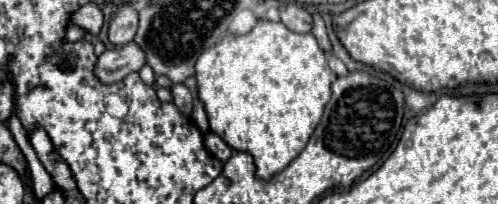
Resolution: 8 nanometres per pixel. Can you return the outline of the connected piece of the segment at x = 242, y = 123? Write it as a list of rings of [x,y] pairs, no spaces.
[[[258,20],[258,24],[248,32],[248,34],[230,34],[226,36],[224,40],[220,40],[218,44],[214,44],[212,48],[204,50],[196,62],[196,80],[198,80],[198,96],[200,100],[204,102],[204,108],[206,108],[206,114],[208,114],[208,122],[210,122],[210,130],[216,132],[218,136],[222,136],[222,140],[226,140],[226,144],[234,150],[240,150],[240,152],[248,152],[252,154],[254,158],[254,164],[256,164],[256,176],[262,178],[262,180],[268,180],[272,178],[274,174],[278,174],[282,168],[286,168],[302,150],[304,146],[308,144],[314,128],[318,126],[323,112],[324,106],[328,104],[328,100],[331,98],[331,84],[336,82],[340,76],[346,76],[348,72],[356,70],[348,70],[348,66],[342,62],[346,58],[346,54],[338,54],[338,58],[334,56],[334,52],[330,52],[330,56],[320,46],[318,42],[314,40],[312,34],[296,34],[292,30],[288,30],[282,22],[268,22],[268,20]]]

